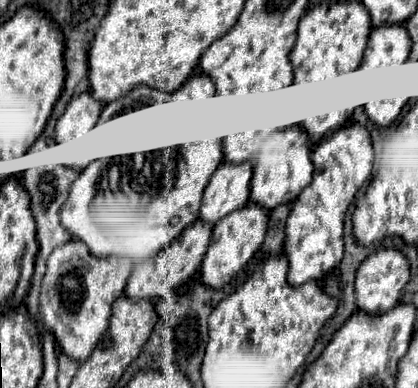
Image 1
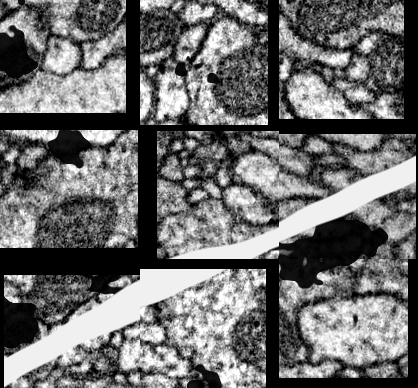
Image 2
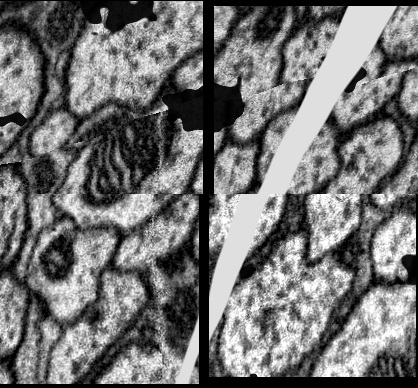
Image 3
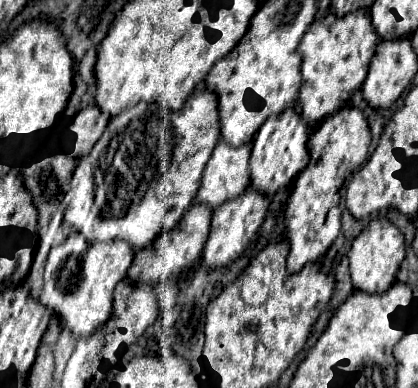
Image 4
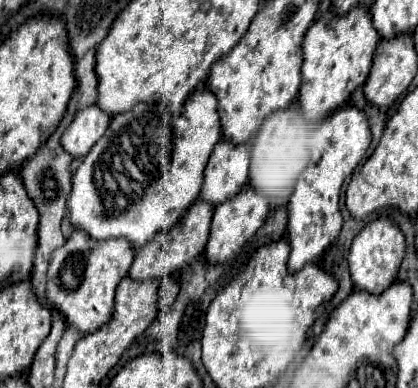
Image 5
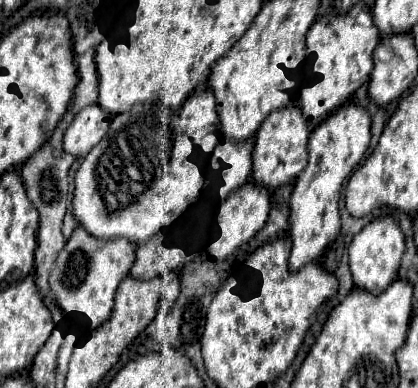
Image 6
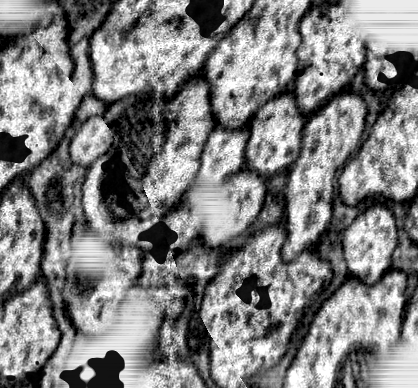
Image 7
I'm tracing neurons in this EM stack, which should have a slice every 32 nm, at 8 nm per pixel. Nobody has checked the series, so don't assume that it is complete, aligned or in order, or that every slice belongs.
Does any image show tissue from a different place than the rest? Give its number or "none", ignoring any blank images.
2

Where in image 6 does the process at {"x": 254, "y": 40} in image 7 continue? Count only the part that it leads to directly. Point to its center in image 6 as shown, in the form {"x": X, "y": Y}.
{"x": 262, "y": 73}

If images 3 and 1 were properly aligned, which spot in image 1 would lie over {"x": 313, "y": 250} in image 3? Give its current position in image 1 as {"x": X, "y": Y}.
{"x": 296, "y": 274}

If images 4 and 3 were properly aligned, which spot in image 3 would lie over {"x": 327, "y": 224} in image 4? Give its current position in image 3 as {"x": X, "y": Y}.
{"x": 349, "y": 213}

